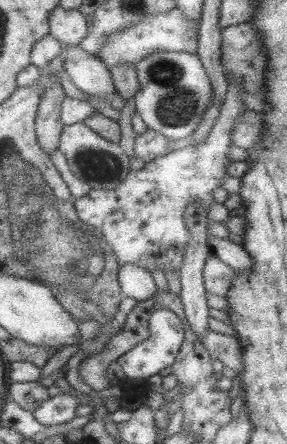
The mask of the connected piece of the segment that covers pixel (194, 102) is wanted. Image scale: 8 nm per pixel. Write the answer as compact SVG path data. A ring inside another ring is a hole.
M161 51L146 56L136 66L139 90L134 94L136 114L148 128L169 140L187 138L199 126L212 99L212 84L197 54Z

